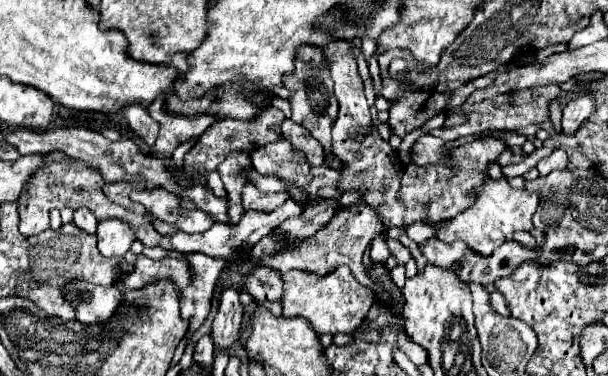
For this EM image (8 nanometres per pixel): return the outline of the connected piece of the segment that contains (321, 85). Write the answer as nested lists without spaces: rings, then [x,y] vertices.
[[[302,46],[298,48],[298,58],[296,58],[296,70],[292,74],[284,76],[284,86],[294,90],[294,96],[290,98],[292,104],[292,120],[302,124],[304,128],[308,128],[308,132],[324,146],[326,152],[326,160],[324,164],[328,168],[334,170],[342,170],[342,162],[332,154],[332,124],[336,122],[338,116],[338,100],[334,96],[334,88],[332,88],[332,78],[328,74],[328,70],[324,68],[324,56],[318,48],[314,46]]]

